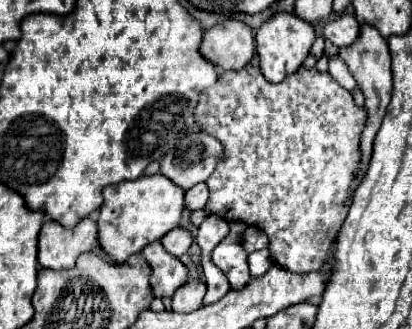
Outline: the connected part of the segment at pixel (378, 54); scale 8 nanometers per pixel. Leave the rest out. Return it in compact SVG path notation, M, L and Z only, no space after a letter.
M362 25L362 35L358 37L358 43L346 47L346 49L340 49L340 59L348 65L350 73L354 75L360 91L364 93L366 97L366 125L364 125L364 131L362 131L362 137L360 137L360 165L354 173L354 183L350 185L350 197L354 193L354 189L360 187L366 171L368 171L368 163L370 163L370 157L372 157L372 143L374 143L374 137L380 129L380 123L386 115L386 107L390 103L390 93L392 93L392 71L390 71L390 53L388 53L388 43L386 39L376 31L376 29L370 29L370 25Z

